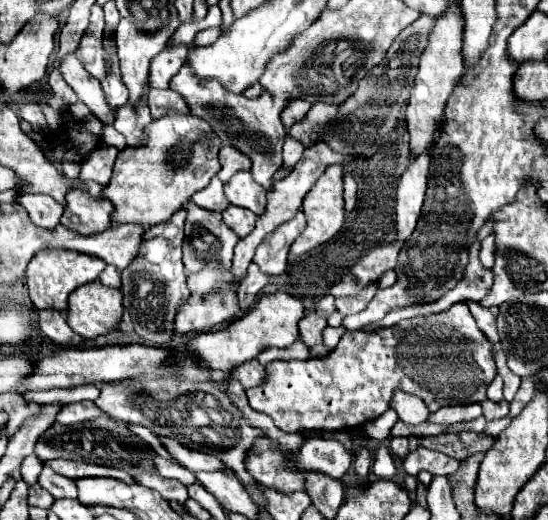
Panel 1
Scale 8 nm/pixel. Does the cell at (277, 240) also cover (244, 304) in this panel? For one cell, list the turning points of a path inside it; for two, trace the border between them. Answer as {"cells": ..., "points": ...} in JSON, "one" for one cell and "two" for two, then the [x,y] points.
{"cells":"two","points":[[253,262],[256,265],[258,265],[258,267],[262,270],[262,273],[266,273],[266,275],[271,276]]}

